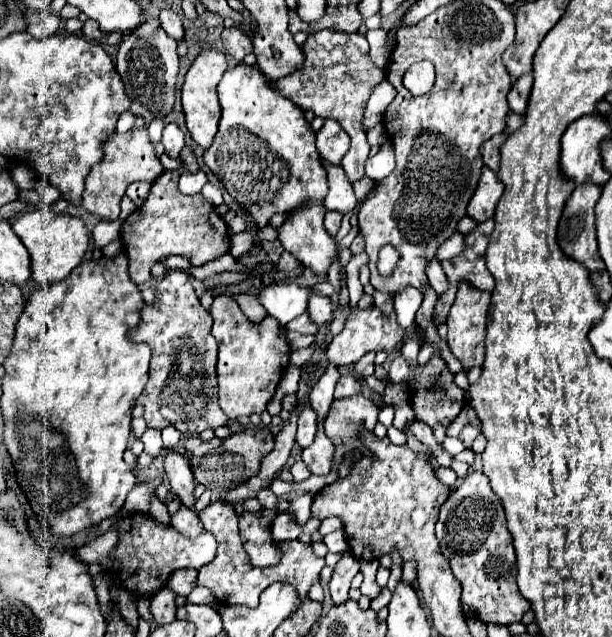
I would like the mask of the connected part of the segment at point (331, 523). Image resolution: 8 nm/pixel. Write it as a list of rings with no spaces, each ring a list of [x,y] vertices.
[[[328,517],[328,519],[324,519],[322,521],[322,525],[320,525],[320,529],[318,529],[318,533],[324,537],[324,535],[328,535],[328,533],[332,533],[332,531],[336,531],[336,529],[344,529],[344,525],[342,525],[342,521],[338,519],[338,517]]]

